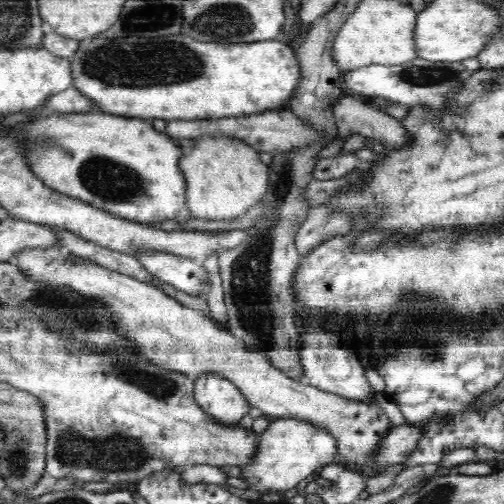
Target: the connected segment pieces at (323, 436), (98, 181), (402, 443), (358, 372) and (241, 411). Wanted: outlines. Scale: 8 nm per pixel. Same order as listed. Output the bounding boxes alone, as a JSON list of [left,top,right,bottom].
[[244,418,336,492],[26,110,187,224],[376,423,425,468],[299,329,376,400],[195,377,252,424]]

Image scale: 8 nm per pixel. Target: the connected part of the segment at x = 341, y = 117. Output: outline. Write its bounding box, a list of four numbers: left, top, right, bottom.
[315,91,404,160]

